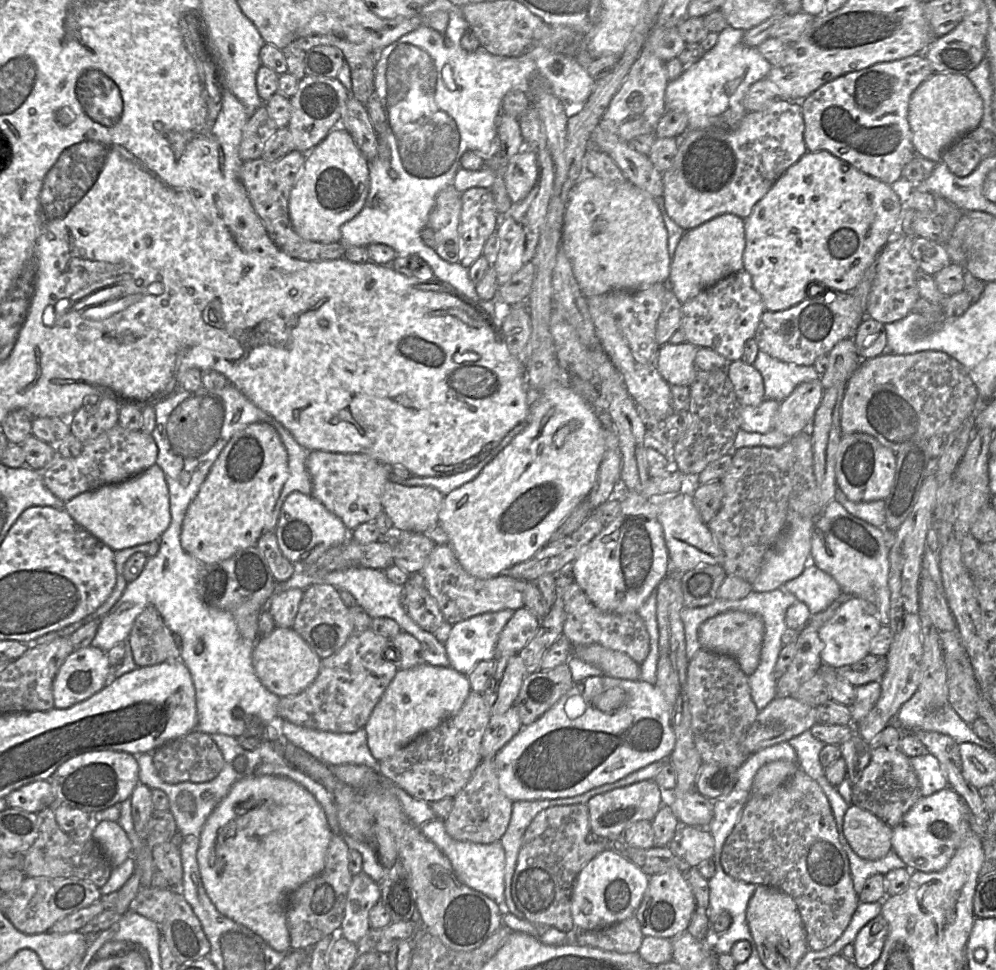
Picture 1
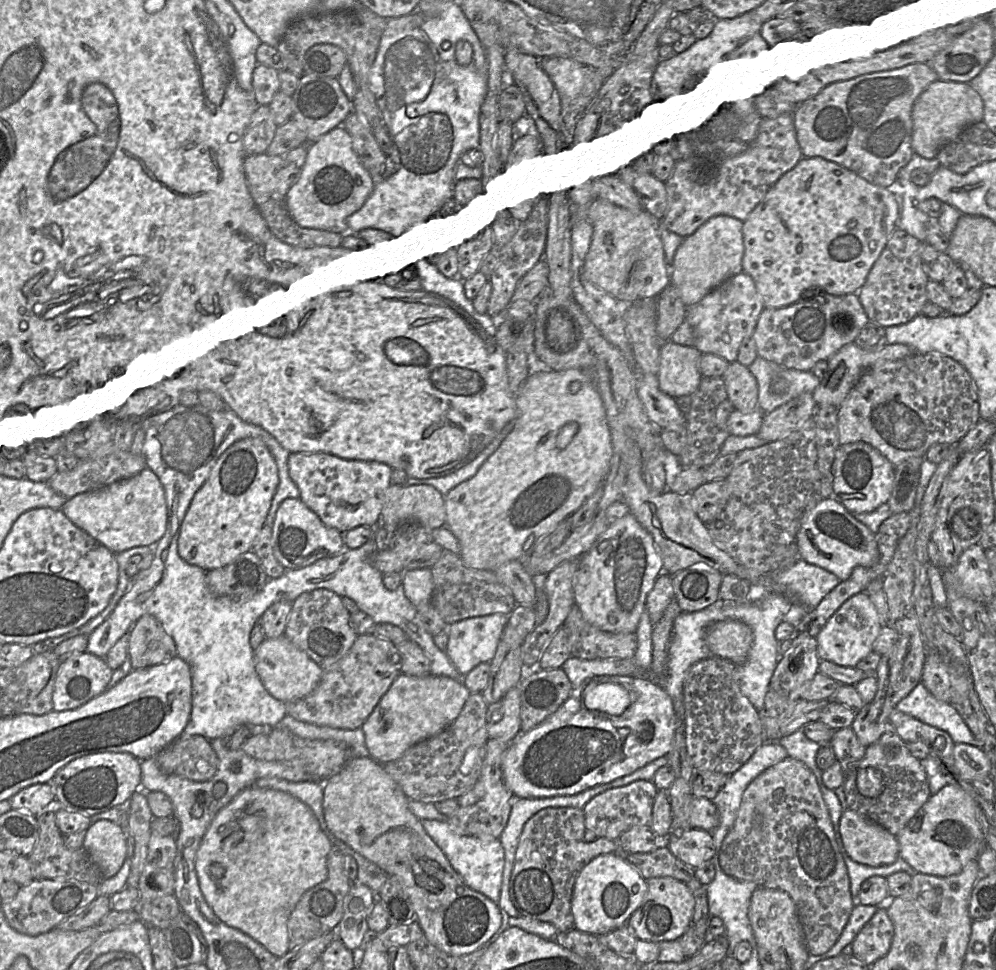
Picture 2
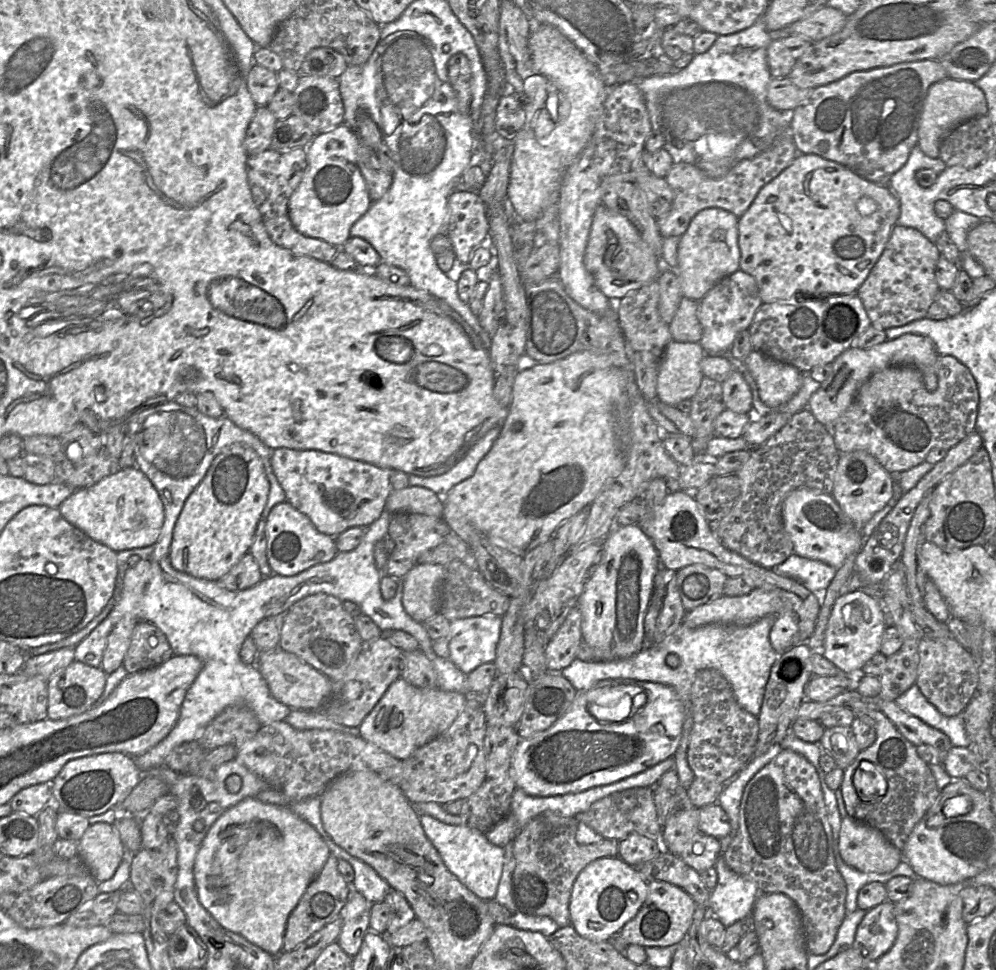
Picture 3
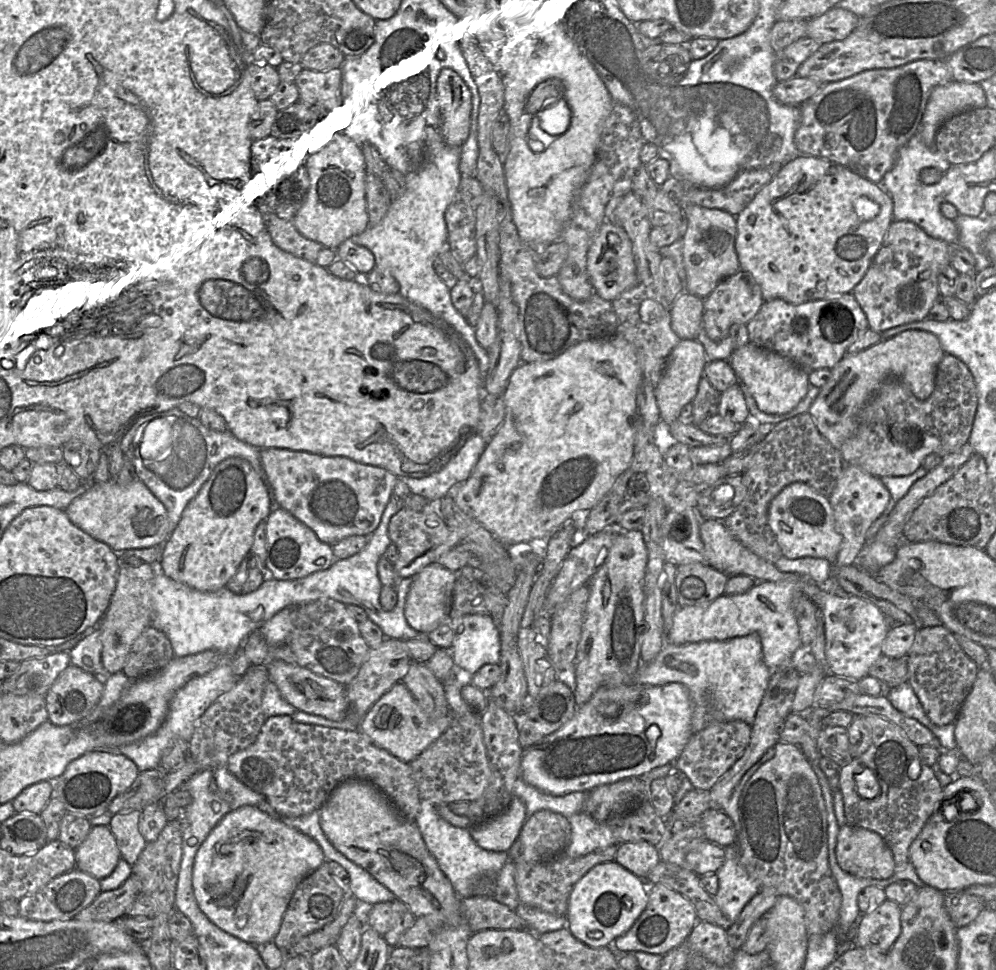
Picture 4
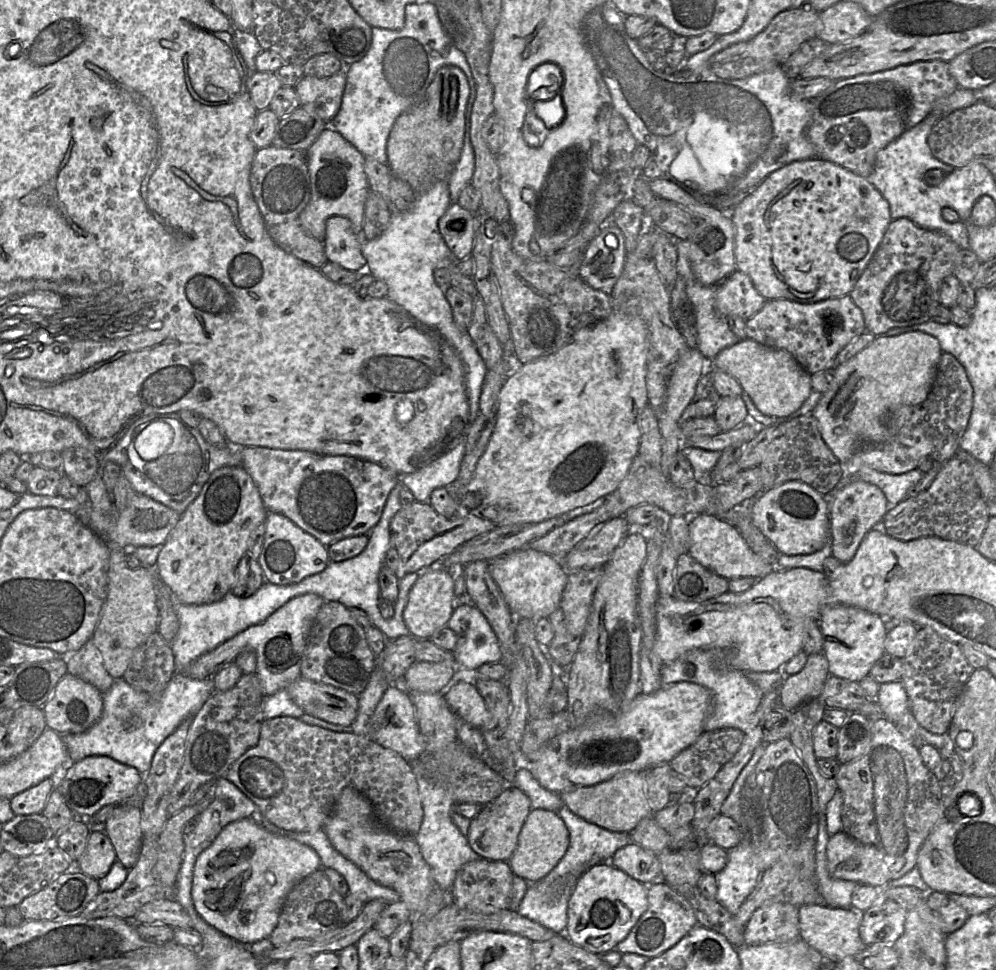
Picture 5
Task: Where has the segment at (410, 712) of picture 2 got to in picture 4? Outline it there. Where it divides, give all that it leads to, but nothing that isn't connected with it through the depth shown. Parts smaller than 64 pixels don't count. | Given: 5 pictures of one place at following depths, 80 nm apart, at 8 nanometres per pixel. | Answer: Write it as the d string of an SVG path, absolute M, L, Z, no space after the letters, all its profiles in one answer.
M399 681L372 705L360 722L358 730L379 747L401 761L409 763L431 745L450 726L452 720L450 707L448 715L430 718L406 685Z

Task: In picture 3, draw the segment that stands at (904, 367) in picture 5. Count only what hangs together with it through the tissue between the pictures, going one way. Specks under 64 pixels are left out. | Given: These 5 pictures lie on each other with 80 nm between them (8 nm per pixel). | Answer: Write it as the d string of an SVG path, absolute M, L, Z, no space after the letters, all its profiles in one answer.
M904 334L893 340L886 339L869 349L850 347L831 363L830 375L812 394L807 409L812 412L818 422L832 430L835 421L851 405L860 386L874 373L892 365L913 366L921 373L925 389L933 392L937 388L935 373L937 357L938 353L932 340L917 334Z

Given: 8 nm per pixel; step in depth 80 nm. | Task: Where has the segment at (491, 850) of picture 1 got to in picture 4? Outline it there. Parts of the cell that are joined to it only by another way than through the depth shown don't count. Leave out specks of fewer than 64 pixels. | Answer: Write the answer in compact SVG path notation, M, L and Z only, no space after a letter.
M421 799L420 812L415 820L418 829L428 850L460 898L475 896L473 895L475 882L484 874L498 874L509 860L509 854L482 849L473 840L469 829L453 826L438 814L436 807L437 805L428 799Z

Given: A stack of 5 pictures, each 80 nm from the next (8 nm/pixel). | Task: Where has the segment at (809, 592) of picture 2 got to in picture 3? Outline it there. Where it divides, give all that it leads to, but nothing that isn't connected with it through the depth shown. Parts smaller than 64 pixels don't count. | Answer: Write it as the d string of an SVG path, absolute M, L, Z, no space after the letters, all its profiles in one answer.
M794 553L772 570L781 576L798 580L815 595L821 595L828 588L836 573L836 568L824 562Z

